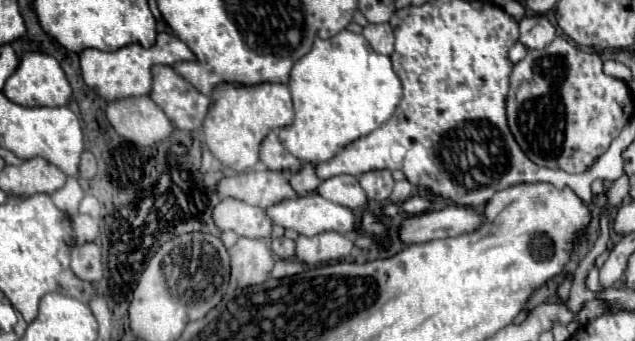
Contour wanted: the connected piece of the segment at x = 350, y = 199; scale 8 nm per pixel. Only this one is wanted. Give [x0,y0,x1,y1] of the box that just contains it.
[317,174,367,210]

